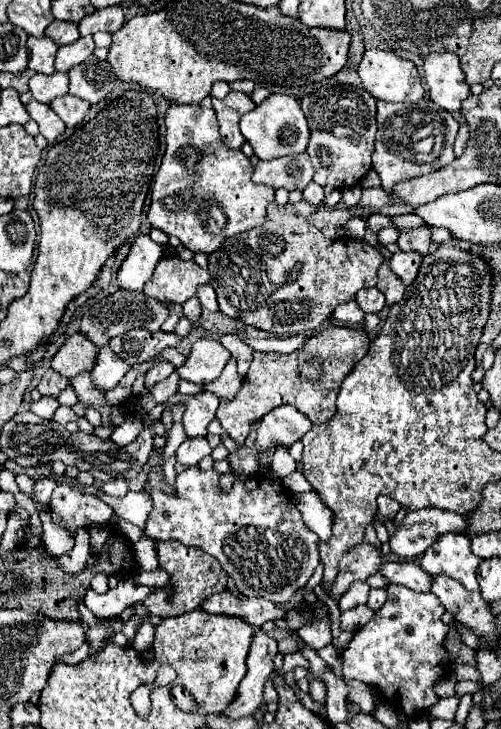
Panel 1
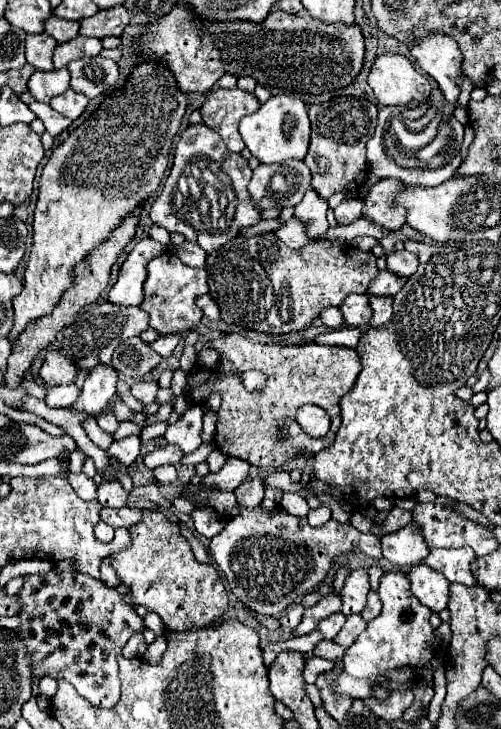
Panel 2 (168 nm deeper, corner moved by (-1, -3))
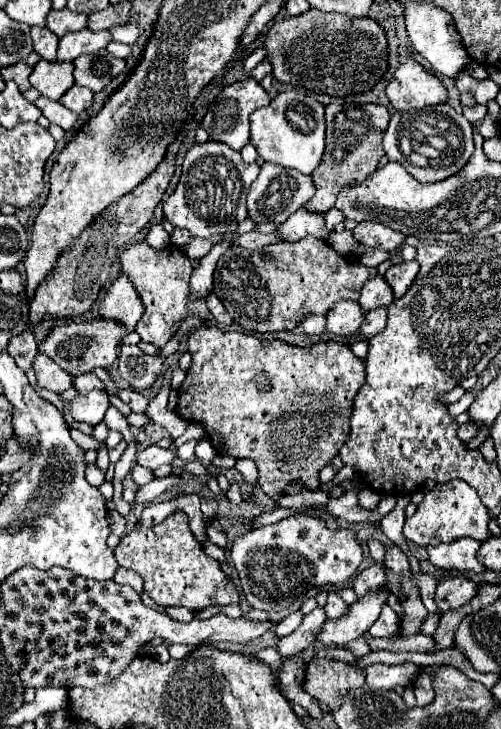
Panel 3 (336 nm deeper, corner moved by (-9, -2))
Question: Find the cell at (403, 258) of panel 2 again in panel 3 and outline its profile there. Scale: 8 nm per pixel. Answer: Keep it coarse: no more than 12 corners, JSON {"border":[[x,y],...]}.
{"border":[[416,261],[398,263],[384,279],[396,299],[408,291],[416,273]]}

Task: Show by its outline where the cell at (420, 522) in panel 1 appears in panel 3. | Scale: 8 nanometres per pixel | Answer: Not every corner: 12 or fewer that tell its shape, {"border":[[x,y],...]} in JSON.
{"border":[[376,539],[368,541],[370,557],[384,561],[386,547]]}

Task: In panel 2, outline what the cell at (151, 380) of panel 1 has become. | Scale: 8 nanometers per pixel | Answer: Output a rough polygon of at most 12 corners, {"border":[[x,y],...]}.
{"border":[[140,380],[132,386],[132,396],[150,404],[156,400],[158,382]]}

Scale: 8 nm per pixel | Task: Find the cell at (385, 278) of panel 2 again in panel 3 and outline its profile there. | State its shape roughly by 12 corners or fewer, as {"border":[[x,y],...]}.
{"border":[[384,277],[364,283],[358,305],[364,313],[388,307],[394,297]]}

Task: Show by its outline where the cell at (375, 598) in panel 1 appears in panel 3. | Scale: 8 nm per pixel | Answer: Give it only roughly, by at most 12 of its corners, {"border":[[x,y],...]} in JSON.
{"border":[[388,605],[368,629],[372,637],[398,633],[398,615]]}

